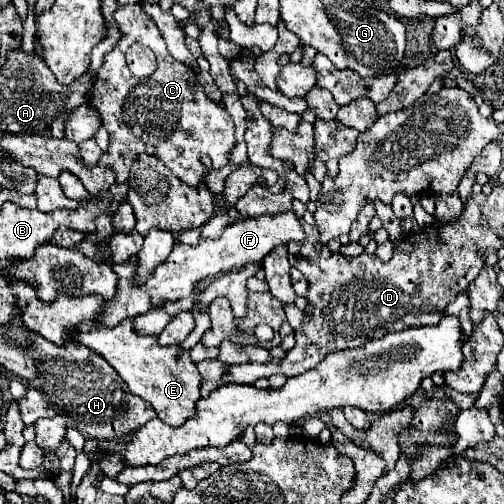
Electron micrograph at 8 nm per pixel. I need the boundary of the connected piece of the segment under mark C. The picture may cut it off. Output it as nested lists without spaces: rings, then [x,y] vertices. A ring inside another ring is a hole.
[[[140,4],[118,8],[116,22],[120,24],[122,40],[104,56],[104,66],[96,74],[90,96],[90,104],[100,112],[102,126],[110,134],[110,148],[102,154],[100,164],[122,164],[114,172],[118,182],[126,182],[132,162],[136,162],[138,154],[146,152],[160,158],[184,184],[196,188],[208,170],[220,170],[228,164],[230,152],[236,146],[234,122],[230,114],[210,98],[202,102],[204,94],[198,86],[196,72],[172,58],[158,26],[144,14]],[[118,14],[126,14],[126,18]],[[132,42],[140,42],[156,54],[158,68],[150,78],[136,78],[130,72],[124,54]]]

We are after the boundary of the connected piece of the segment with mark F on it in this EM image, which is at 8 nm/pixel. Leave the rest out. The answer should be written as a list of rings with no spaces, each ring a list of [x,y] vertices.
[[[294,212],[284,214],[266,214],[260,218],[242,218],[232,226],[226,226],[218,240],[200,238],[198,246],[176,244],[166,262],[162,262],[156,272],[142,286],[134,286],[132,280],[120,280],[118,292],[110,300],[108,310],[100,316],[96,326],[116,326],[124,318],[134,318],[138,314],[146,314],[154,304],[162,304],[164,300],[180,300],[184,296],[194,294],[196,286],[204,278],[212,278],[218,272],[240,270],[248,262],[260,262],[272,248],[288,244],[288,242],[304,242],[304,228],[300,218]]]

